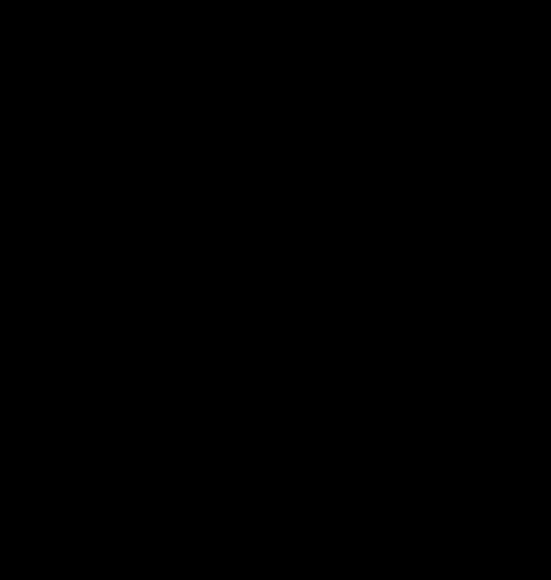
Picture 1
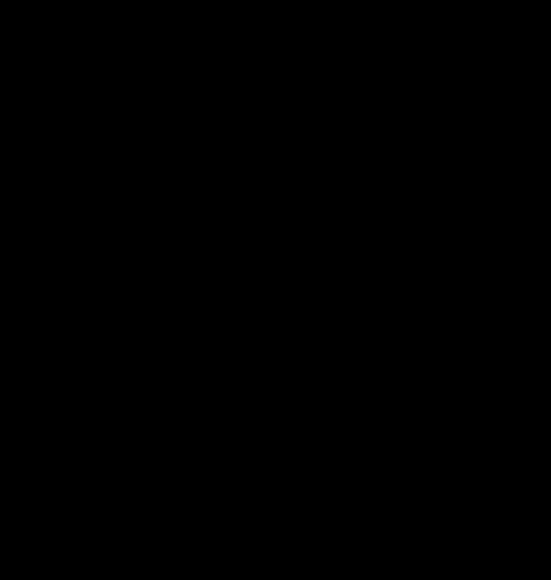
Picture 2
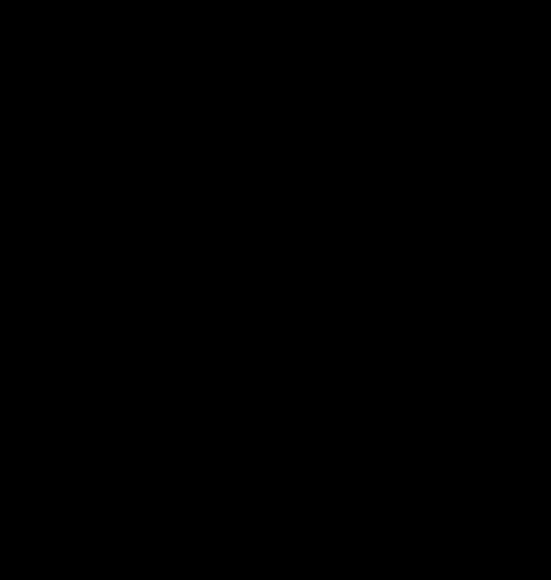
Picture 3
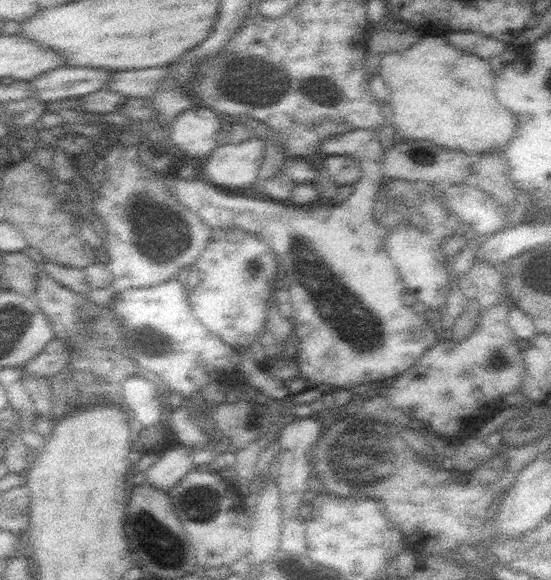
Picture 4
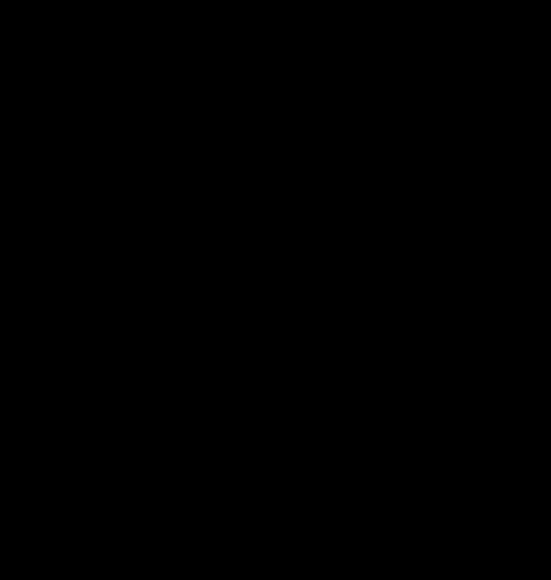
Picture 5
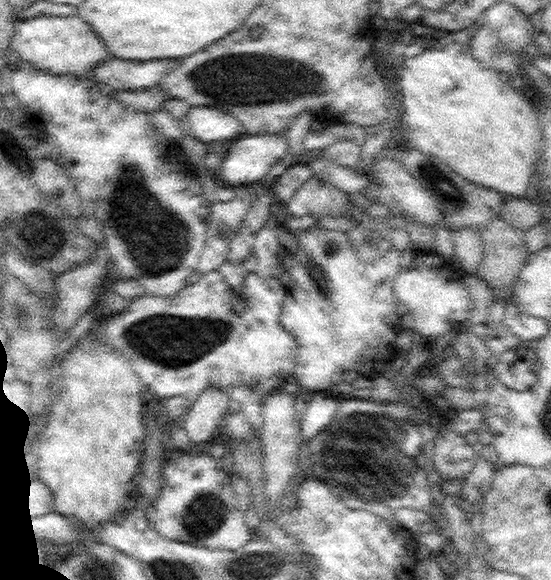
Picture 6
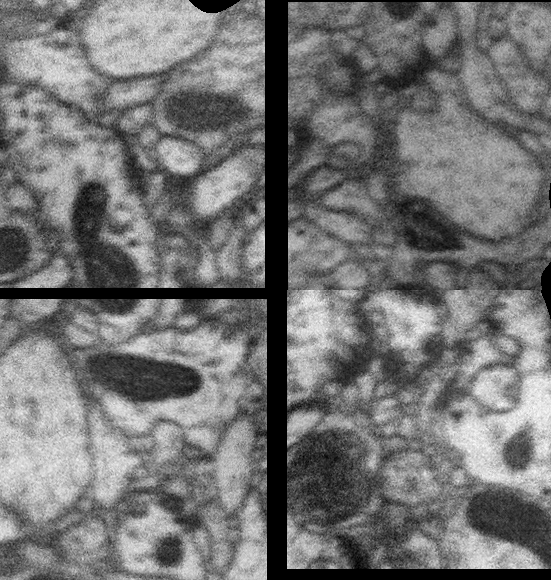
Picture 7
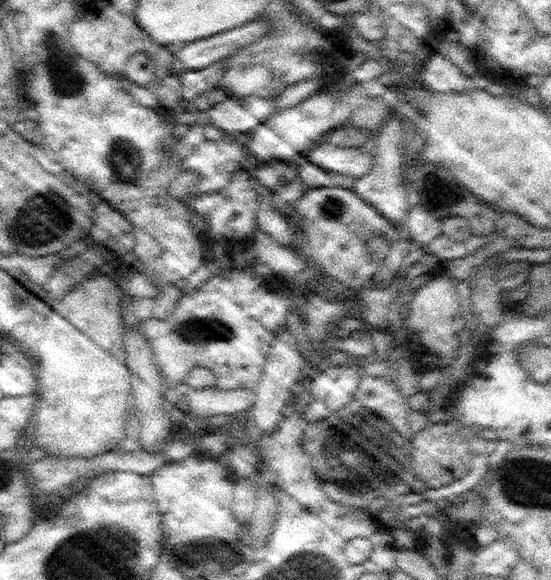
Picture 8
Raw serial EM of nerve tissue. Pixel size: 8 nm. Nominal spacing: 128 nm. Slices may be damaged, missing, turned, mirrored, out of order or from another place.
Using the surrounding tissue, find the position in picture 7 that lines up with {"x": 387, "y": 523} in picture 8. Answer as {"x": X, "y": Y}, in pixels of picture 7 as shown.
{"x": 351, "y": 546}

